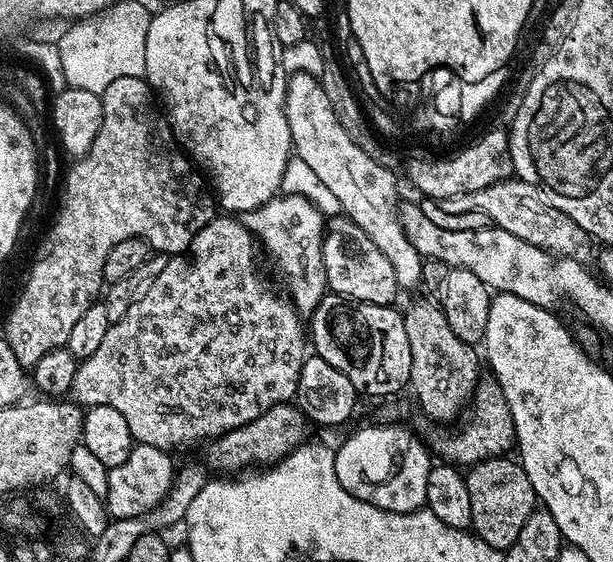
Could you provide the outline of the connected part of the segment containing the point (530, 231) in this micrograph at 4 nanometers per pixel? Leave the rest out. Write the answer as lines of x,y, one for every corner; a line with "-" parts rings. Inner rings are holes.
518,179
498,181
481,191
469,191
465,195
449,195
449,199
439,201
441,211
453,211
453,215
461,215
465,211
481,211
488,222
497,229
509,231
509,235
517,235
517,239
525,239
525,243
533,243
550,253
557,253
561,257
579,257
587,249
589,238
587,232
565,211
557,211
557,207
550,205
541,195
533,183
525,183

